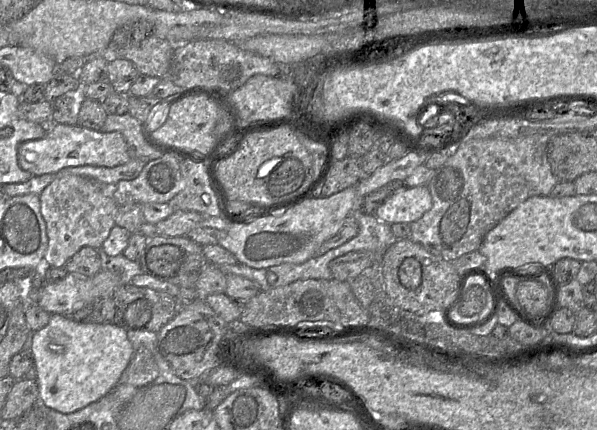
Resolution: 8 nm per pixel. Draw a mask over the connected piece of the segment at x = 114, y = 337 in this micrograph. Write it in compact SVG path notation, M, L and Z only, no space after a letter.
M51 314L48 324L35 331L32 340L39 404L69 414L98 401L117 385L133 354L127 331L113 322L77 322Z

